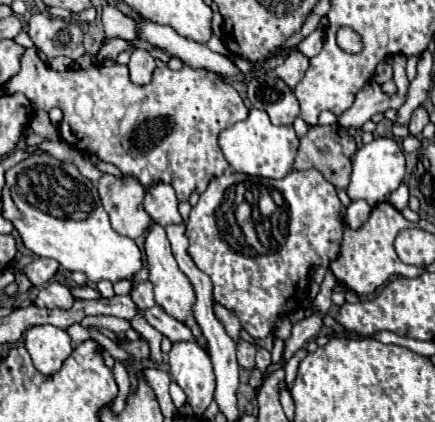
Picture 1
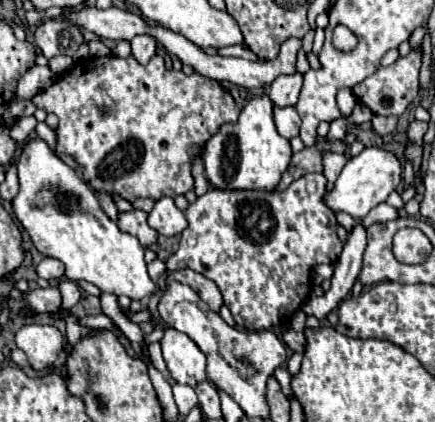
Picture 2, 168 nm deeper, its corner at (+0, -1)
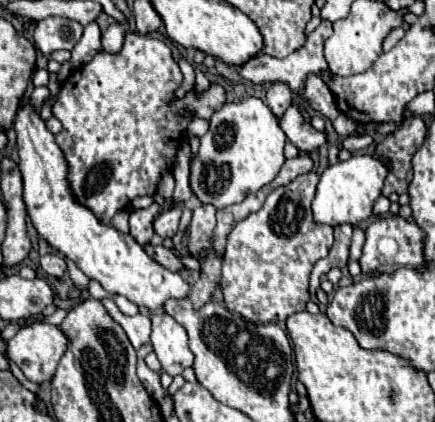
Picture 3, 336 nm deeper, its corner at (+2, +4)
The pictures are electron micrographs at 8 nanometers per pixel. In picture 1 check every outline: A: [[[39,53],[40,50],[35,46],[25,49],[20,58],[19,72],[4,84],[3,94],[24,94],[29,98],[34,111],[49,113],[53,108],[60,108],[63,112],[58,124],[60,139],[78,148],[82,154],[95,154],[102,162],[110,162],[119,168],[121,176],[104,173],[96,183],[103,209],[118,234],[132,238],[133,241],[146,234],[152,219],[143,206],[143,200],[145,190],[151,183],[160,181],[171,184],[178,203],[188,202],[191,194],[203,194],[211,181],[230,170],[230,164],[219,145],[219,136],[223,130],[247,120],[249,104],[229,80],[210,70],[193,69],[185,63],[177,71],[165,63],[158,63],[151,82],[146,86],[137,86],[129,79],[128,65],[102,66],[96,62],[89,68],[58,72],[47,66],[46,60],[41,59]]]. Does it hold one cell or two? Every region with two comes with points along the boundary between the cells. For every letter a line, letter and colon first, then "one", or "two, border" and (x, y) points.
A: two, border (122, 173), (130, 173), (145, 189)

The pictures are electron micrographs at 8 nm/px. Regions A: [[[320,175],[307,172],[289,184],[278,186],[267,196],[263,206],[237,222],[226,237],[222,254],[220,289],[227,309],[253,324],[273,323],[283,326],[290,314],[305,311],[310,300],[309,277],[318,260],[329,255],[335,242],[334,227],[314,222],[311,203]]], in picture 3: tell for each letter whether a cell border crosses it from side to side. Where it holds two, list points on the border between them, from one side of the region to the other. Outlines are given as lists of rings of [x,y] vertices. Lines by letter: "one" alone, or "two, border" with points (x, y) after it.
A: one

